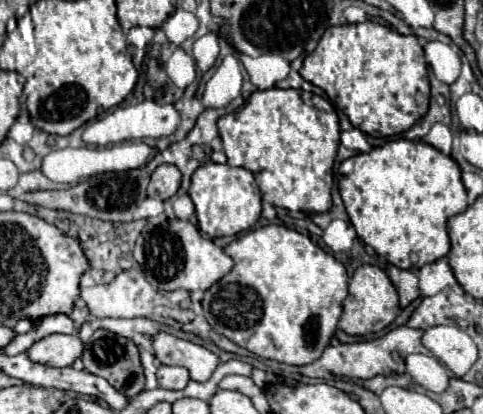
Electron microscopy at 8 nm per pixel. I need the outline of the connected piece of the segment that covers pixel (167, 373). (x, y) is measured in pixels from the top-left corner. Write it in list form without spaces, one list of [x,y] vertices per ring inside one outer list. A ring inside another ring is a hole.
[[[160,366],[158,372],[158,384],[166,390],[182,390],[188,384],[188,372],[180,366]]]

